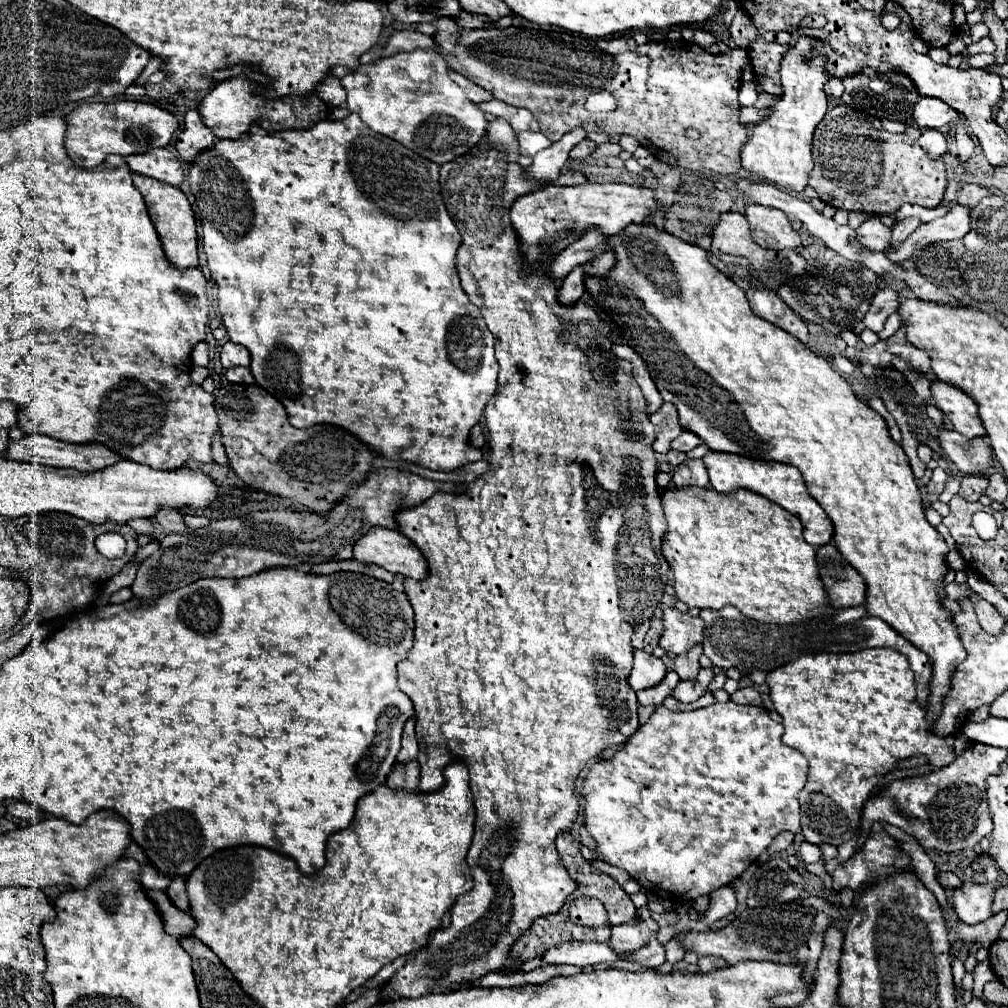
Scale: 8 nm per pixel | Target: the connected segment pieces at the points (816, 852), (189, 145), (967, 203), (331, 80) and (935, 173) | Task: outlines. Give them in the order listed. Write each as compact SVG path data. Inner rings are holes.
M803 842L803 844L799 846L799 854L801 854L801 858L803 858L805 862L823 862L823 860L821 860L821 850L819 850L819 846L815 846L815 844Z
M189 110L185 116L185 128L175 142L175 148L181 156L181 160L187 164L193 164L197 154L201 154L213 146L215 146L213 132L209 132L209 128L205 128L197 110Z
M963 184L961 190L959 190L959 202L961 202L961 206L973 210L973 208L979 204L979 200L981 200L983 196L989 196L989 194L991 194L991 190L985 188L985 186Z
M329 74L327 80L317 86L317 96L329 106L345 104L345 88L341 86L339 78L333 76L333 74Z
M833 106L825 120L815 128L813 136L813 162L815 168L809 176L809 186L819 194L819 198L835 208L849 212L865 212L877 216L889 216L905 202L919 204L925 208L937 208L943 200L947 188L947 172L943 160L931 158L917 140L911 140L907 134L891 134L883 128L881 120L873 120L861 112L853 112L849 106Z

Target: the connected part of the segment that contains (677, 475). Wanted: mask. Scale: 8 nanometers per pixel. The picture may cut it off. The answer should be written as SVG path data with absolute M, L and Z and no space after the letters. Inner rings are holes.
M687 460L685 464L677 466L673 472L673 484L677 488L685 488L685 486L711 488L703 460Z

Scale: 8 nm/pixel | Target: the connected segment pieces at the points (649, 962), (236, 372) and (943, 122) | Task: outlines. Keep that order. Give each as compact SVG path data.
M653 920L649 924L655 924L655 928L651 930L649 926L649 942L641 948L641 950L635 950L631 952L629 956L623 956L623 960L629 960L629 962L635 962L635 964L641 964L645 968L659 968L663 962L665 962L665 948L659 944L657 940L657 930L659 930L659 924Z
M241 366L239 368L229 368L225 376L233 384L255 384L253 374L249 372L249 368L241 368Z
M919 98L915 108L913 108L913 120L919 128L929 128L929 130L939 130L947 126L949 122L955 122L959 114L945 102L937 98Z

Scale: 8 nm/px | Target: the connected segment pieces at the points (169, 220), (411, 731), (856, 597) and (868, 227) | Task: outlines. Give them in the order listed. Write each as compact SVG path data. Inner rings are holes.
M133 172L133 184L145 198L149 216L159 232L159 238L163 242L165 254L171 260L171 264L181 270L189 268L189 266L197 266L197 226L195 226L195 216L193 216L187 196L175 186L153 180L149 176L139 176L135 172Z
M409 718L403 730L403 746L397 754L397 762L411 762L417 758L417 740L415 740L415 720Z
M833 544L817 548L817 564L833 608L841 610L865 602L867 586L863 576L841 556Z
M869 218L857 228L857 236L863 246L871 250L887 250L891 244L891 228L885 226L879 218Z

